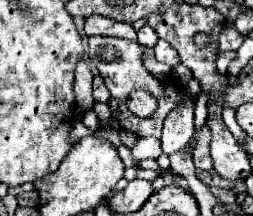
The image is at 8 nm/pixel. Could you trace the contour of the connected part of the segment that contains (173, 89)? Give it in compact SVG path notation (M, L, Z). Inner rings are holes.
M89 37L89 57L95 63L95 67L99 69L101 77L105 79L107 89L111 91L111 99L109 99L109 107L115 119L119 119L123 129L135 131L139 137L161 137L161 119L165 119L165 115L183 99L183 91L179 91L177 85L173 85L171 79L165 81L157 81L153 79L153 75L149 75L149 71L143 67L141 61L141 47L135 41L125 41L125 39L117 39L117 37ZM143 89L147 93L151 93L157 99L157 111L151 117L137 117L133 115L127 107L125 107L125 97L129 97L131 91Z

